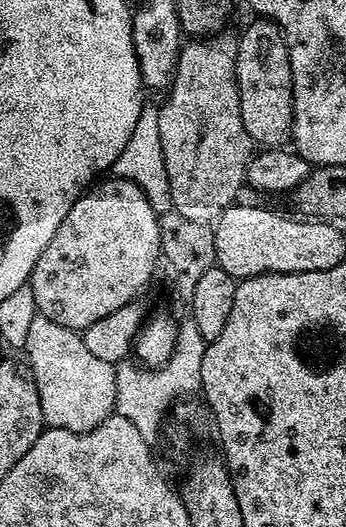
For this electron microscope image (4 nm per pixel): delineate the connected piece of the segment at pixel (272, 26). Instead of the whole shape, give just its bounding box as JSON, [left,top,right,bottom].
[235,18,293,148]

